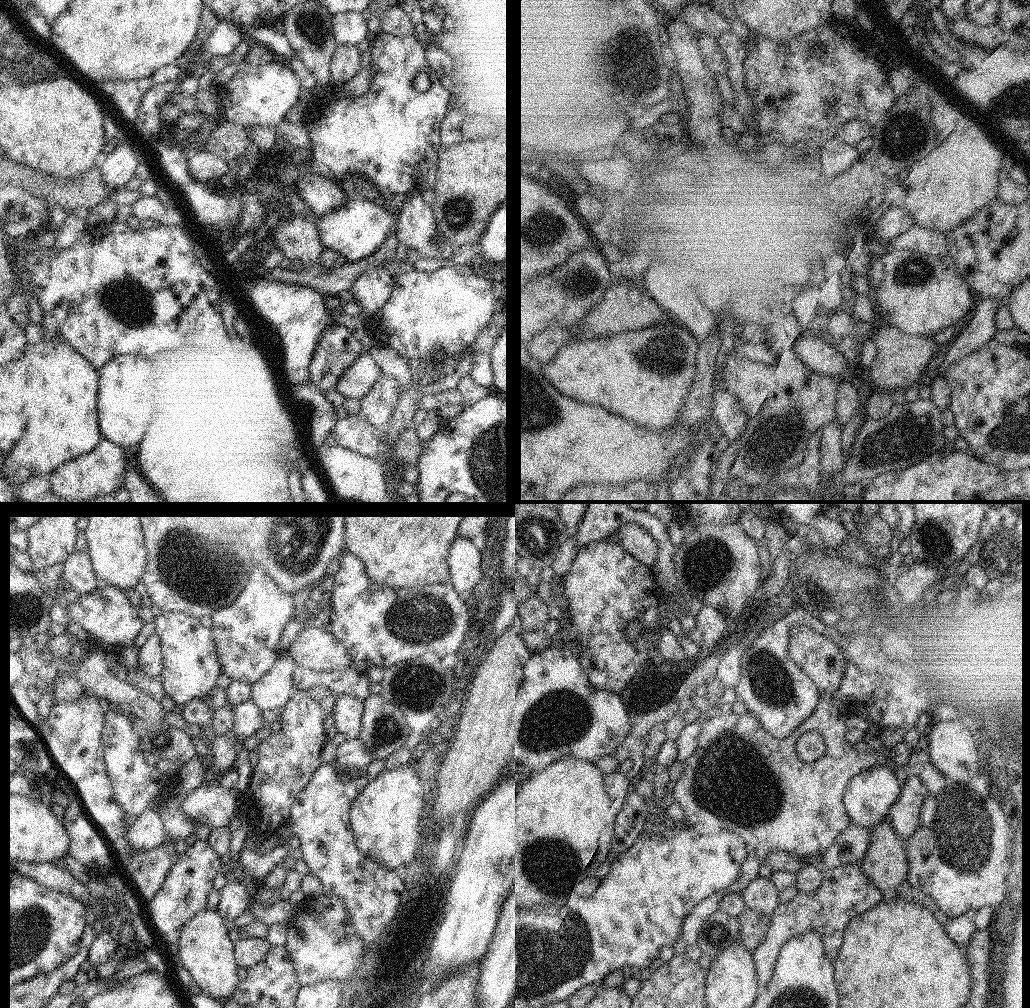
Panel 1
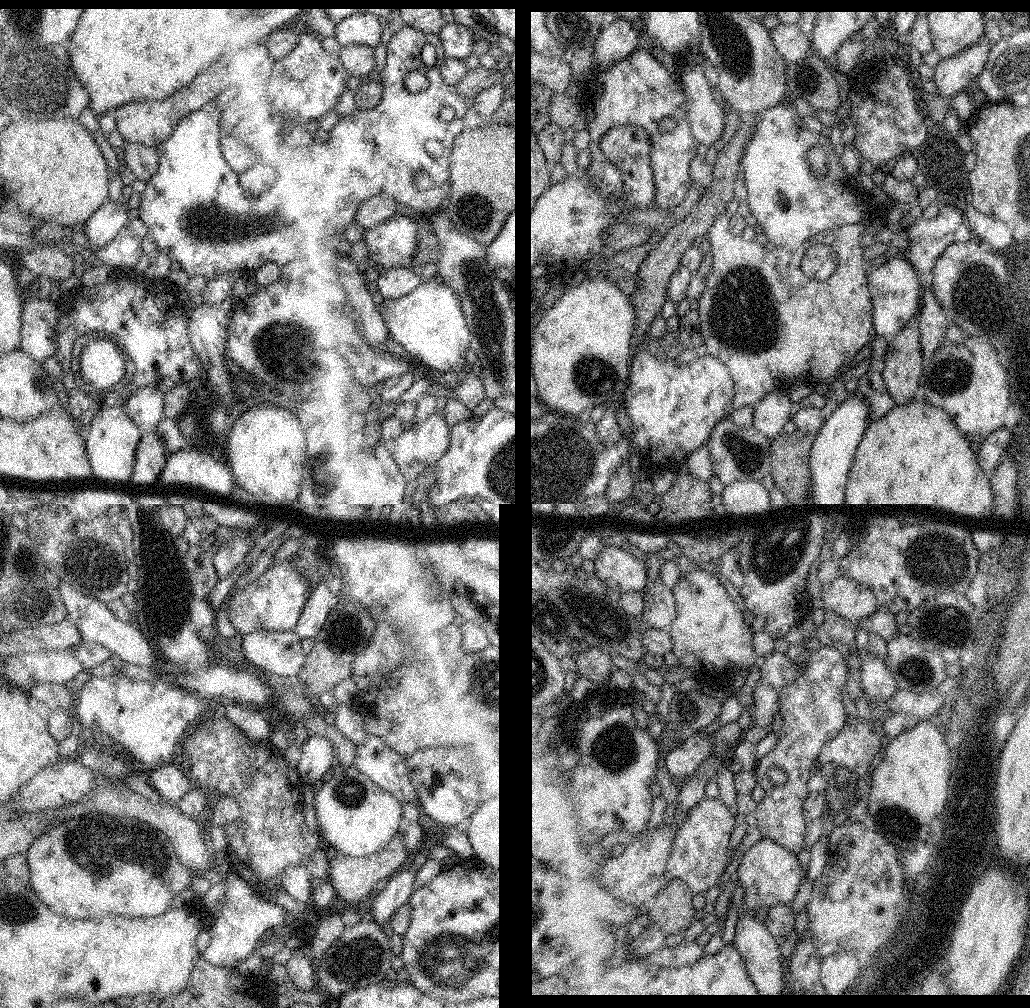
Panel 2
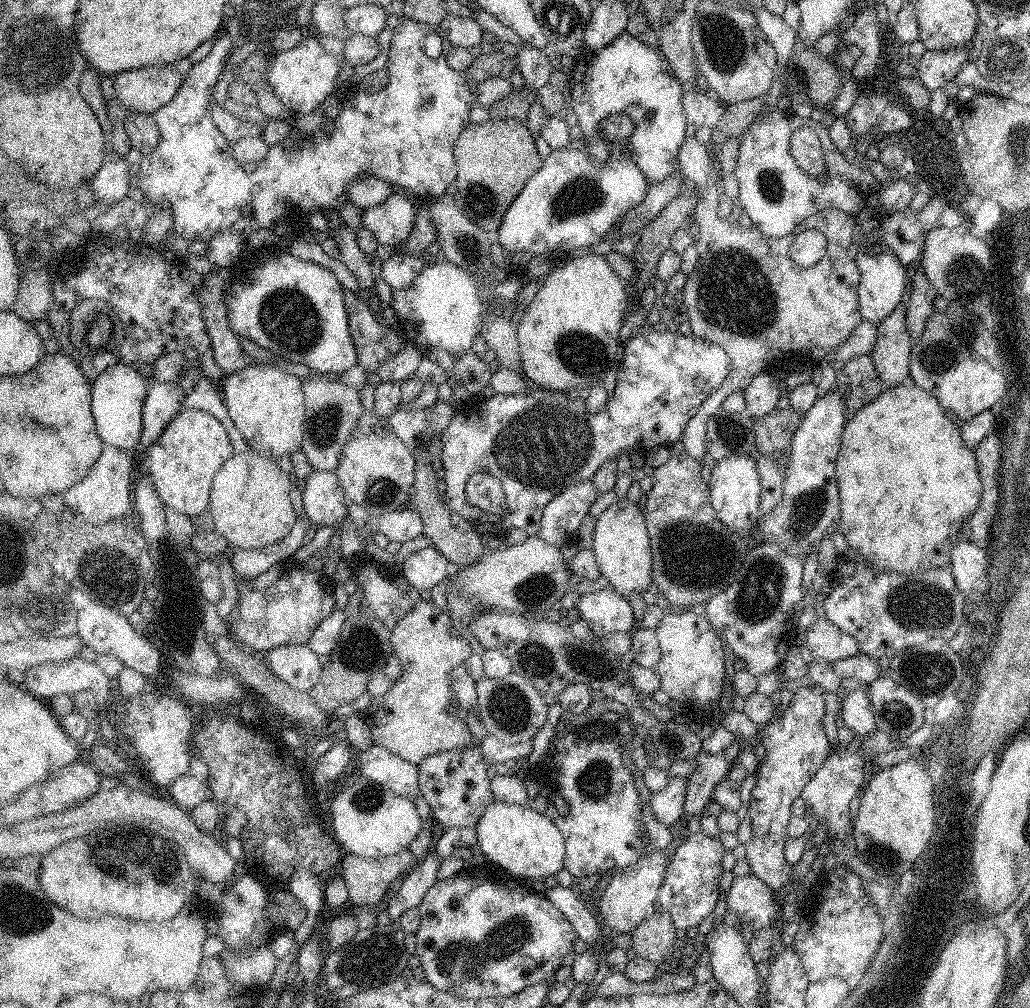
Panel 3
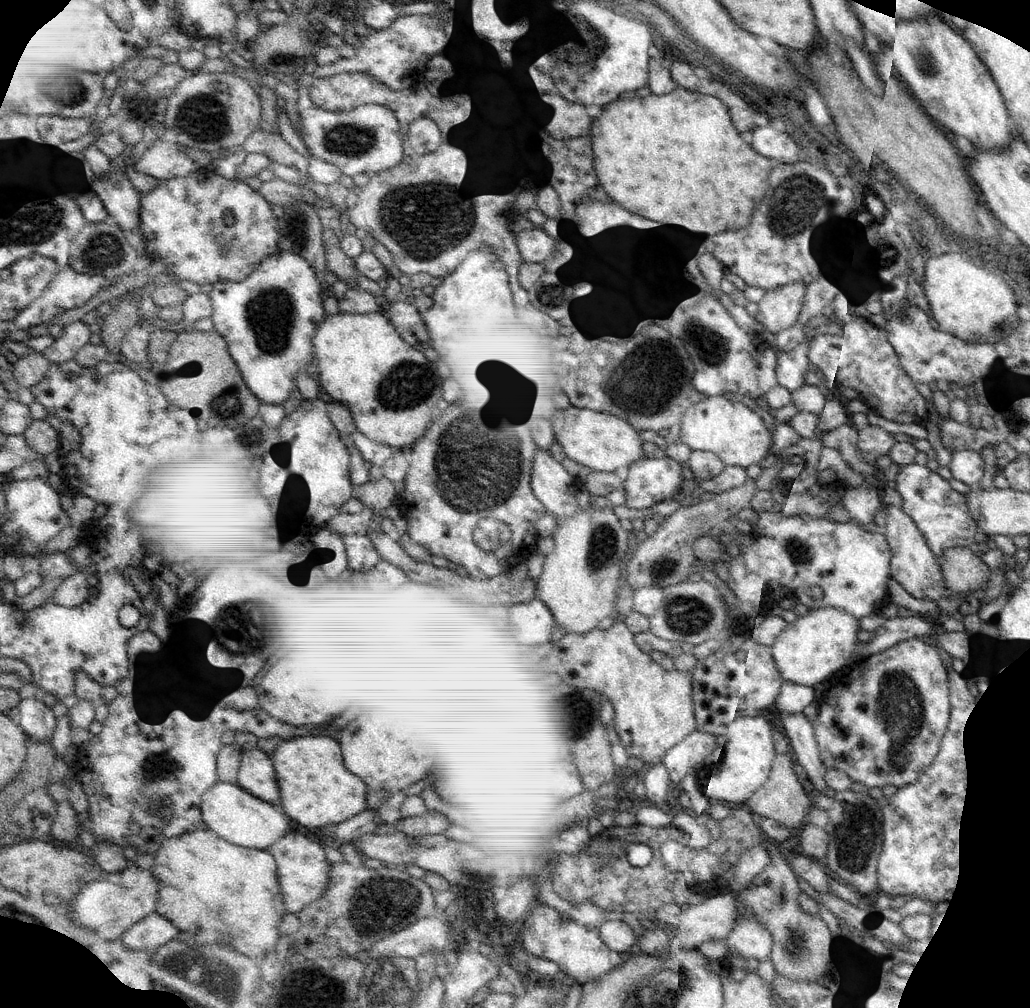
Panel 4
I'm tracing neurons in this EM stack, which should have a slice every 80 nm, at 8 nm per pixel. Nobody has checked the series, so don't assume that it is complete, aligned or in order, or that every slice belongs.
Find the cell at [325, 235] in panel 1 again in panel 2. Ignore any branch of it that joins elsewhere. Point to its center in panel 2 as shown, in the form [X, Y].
[395, 244]

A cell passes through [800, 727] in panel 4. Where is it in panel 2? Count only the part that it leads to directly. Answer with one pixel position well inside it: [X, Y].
[400, 889]

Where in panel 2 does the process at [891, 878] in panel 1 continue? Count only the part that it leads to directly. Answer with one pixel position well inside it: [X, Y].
[902, 364]

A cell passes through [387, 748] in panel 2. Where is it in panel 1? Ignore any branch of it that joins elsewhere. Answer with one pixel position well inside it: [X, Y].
[924, 240]

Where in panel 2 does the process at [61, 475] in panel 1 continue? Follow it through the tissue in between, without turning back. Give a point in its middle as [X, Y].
[107, 500]

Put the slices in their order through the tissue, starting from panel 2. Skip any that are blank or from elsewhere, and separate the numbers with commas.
2, 3, 4, 1

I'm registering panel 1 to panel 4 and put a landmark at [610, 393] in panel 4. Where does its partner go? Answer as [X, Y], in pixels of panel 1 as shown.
[164, 539]

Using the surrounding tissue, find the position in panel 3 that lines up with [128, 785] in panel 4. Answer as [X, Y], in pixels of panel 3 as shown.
[98, 288]

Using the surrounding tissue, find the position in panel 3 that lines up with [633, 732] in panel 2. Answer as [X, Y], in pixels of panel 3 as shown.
[618, 768]

